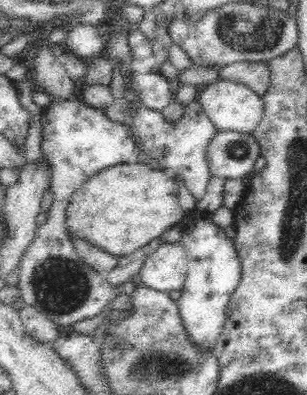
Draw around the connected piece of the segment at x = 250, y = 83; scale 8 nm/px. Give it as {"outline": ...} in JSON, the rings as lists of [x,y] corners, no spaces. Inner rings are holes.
{"outline":[[[239,61],[218,70],[219,81],[241,83],[253,90],[261,99],[271,83],[270,72],[265,62]]]}

